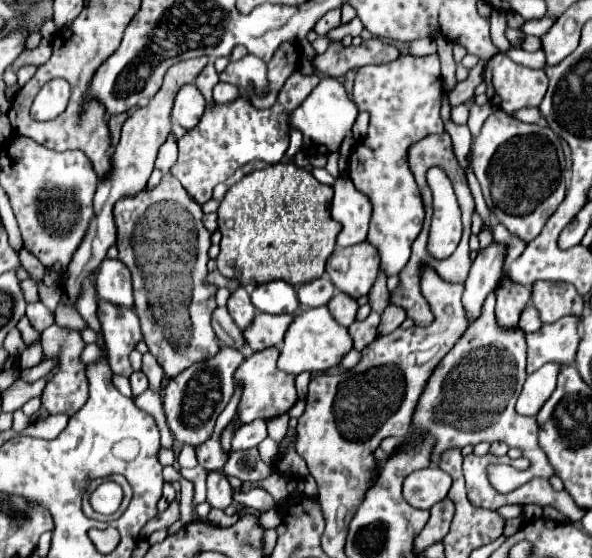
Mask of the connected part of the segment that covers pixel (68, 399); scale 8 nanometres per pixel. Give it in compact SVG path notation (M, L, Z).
M56 323L50 325L48 329L44 329L40 333L40 343L42 349L46 353L46 357L58 357L60 359L60 369L58 373L46 383L44 393L42 393L42 405L48 409L48 413L56 415L56 413L64 413L64 415L72 415L76 413L84 401L88 401L88 377L86 377L86 365L82 363L80 355L84 351L84 339L80 335L80 331L74 329L64 329L58 327Z

